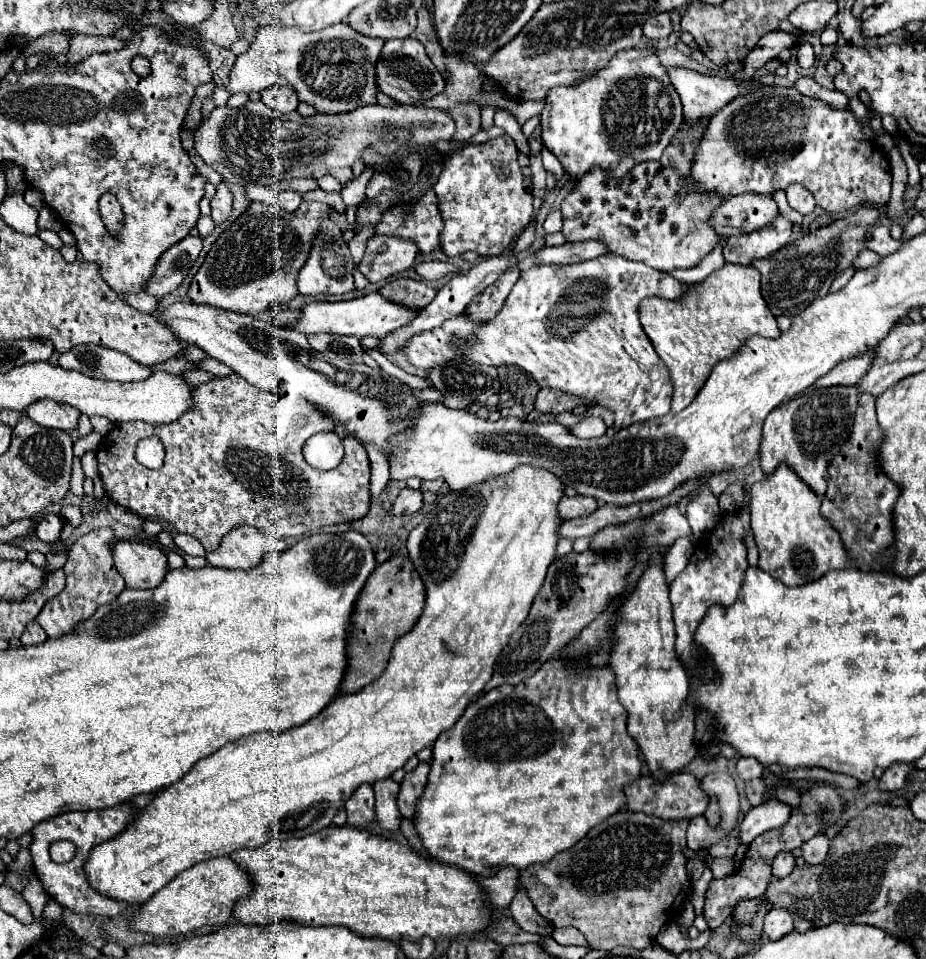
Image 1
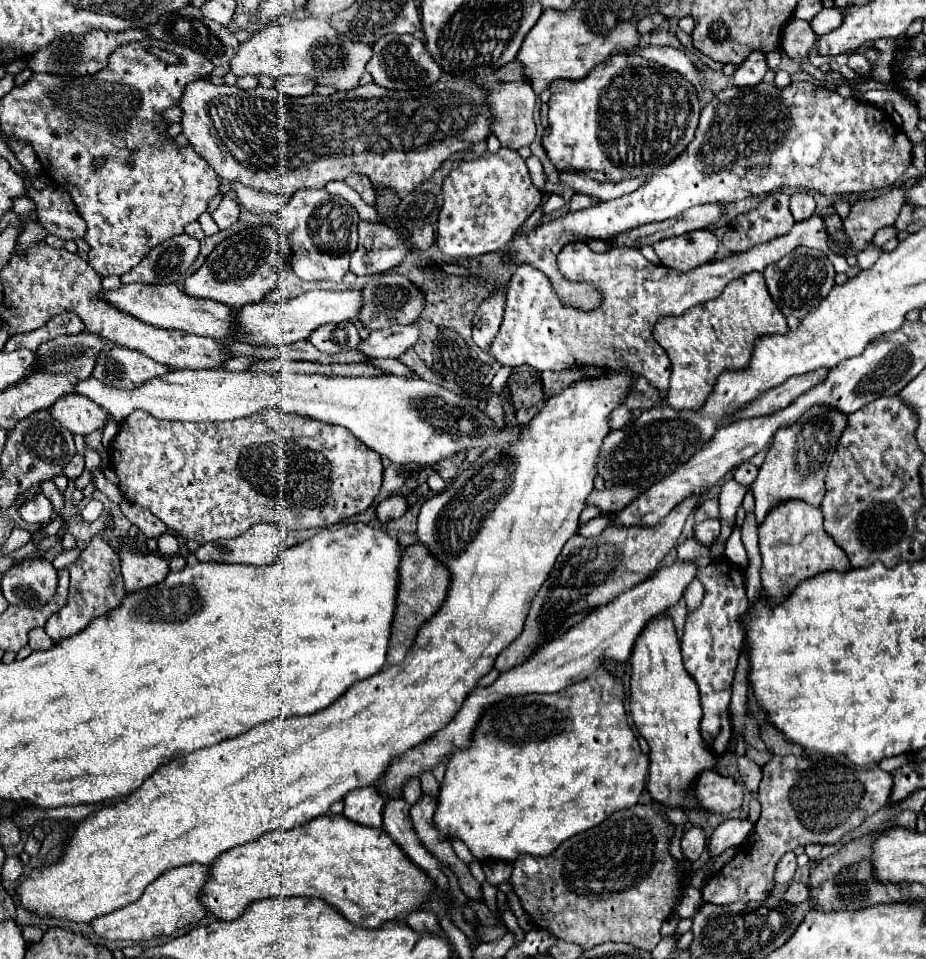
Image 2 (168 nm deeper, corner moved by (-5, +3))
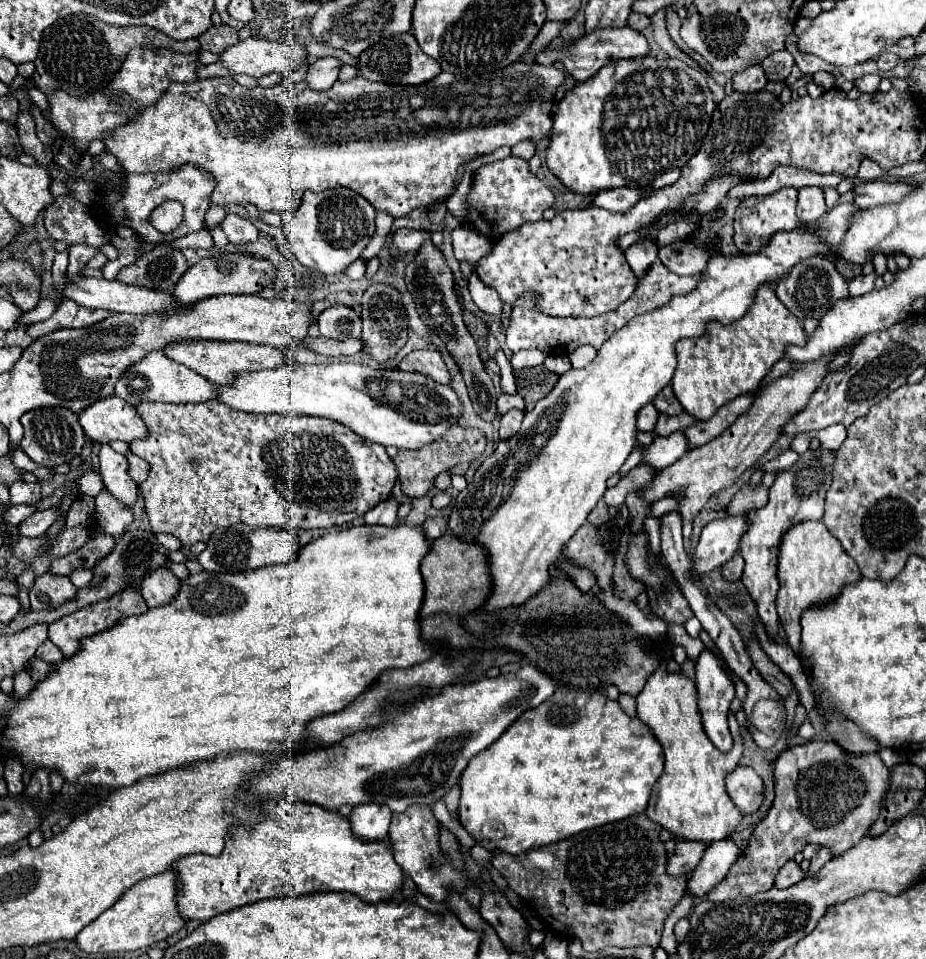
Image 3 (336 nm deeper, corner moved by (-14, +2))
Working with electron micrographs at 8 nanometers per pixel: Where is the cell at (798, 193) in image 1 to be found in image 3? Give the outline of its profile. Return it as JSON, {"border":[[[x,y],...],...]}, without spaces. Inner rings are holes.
{"border":[[[802,187],[798,195],[798,219],[802,223],[816,221],[824,211],[824,191],[820,187]]]}

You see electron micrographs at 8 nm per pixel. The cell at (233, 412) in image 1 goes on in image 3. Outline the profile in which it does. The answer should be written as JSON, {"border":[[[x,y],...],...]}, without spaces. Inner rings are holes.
{"border":[[[142,401],[136,407],[138,415],[148,427],[148,435],[144,439],[136,439],[130,443],[130,451],[138,457],[142,457],[150,465],[150,473],[146,481],[140,483],[140,493],[146,501],[148,519],[154,533],[170,533],[182,541],[182,545],[192,545],[196,541],[208,541],[210,535],[218,527],[232,527],[238,523],[244,523],[252,529],[256,527],[282,527],[288,531],[296,529],[316,529],[316,527],[336,527],[354,521],[356,517],[362,517],[370,507],[376,507],[380,501],[388,499],[394,483],[396,483],[396,465],[388,457],[386,449],[382,445],[374,445],[344,425],[338,425],[336,421],[326,421],[322,417],[302,417],[302,415],[248,415],[248,413],[234,413],[234,409],[226,409],[226,405],[218,401],[204,401],[204,403],[186,403],[186,405],[170,405],[170,403],[148,403]]]}

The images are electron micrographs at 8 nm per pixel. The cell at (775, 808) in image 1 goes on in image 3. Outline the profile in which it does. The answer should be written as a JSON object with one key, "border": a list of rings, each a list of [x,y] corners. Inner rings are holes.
{"border":[[[732,839],[710,843],[702,861],[688,879],[688,893],[692,895],[708,893],[714,885],[718,885],[726,877],[734,861],[736,861],[736,845]]]}

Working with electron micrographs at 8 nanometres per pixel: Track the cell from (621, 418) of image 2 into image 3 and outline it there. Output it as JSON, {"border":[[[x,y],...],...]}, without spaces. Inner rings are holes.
{"border":[[[652,403],[644,405],[640,411],[638,411],[638,417],[636,417],[636,427],[638,431],[648,431],[652,433],[654,431],[654,425],[656,425],[656,419],[658,419],[658,411],[654,409]]]}

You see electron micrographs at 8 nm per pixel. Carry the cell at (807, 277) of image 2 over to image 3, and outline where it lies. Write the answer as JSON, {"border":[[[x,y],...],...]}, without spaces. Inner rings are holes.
{"border":[[[808,257],[794,265],[786,277],[782,277],[776,285],[774,291],[778,299],[796,315],[800,321],[812,317],[812,319],[822,319],[824,313],[838,301],[848,297],[848,287],[846,279],[838,273],[836,265],[832,259],[826,257]]]}

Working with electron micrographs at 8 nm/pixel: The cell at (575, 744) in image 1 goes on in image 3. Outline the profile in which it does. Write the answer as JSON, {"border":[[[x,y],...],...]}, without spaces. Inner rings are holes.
{"border":[[[560,687],[550,699],[546,699],[544,703],[540,703],[534,709],[524,711],[500,737],[498,741],[494,741],[494,745],[490,745],[490,749],[478,753],[476,757],[470,759],[468,767],[464,769],[462,777],[460,777],[460,789],[462,789],[462,797],[460,797],[460,807],[458,807],[458,821],[460,825],[476,839],[476,843],[480,843],[482,847],[486,847],[488,851],[504,851],[510,855],[520,855],[526,853],[530,849],[542,849],[548,847],[552,843],[564,841],[576,833],[582,833],[586,829],[594,829],[612,821],[620,821],[626,819],[634,813],[642,813],[648,805],[650,799],[650,791],[652,785],[656,783],[656,779],[660,777],[664,769],[664,753],[660,743],[656,741],[656,737],[652,735],[652,731],[636,719],[628,717],[618,701],[608,699],[602,691],[594,691],[594,693],[586,693],[586,691],[578,691],[574,687]]]}

